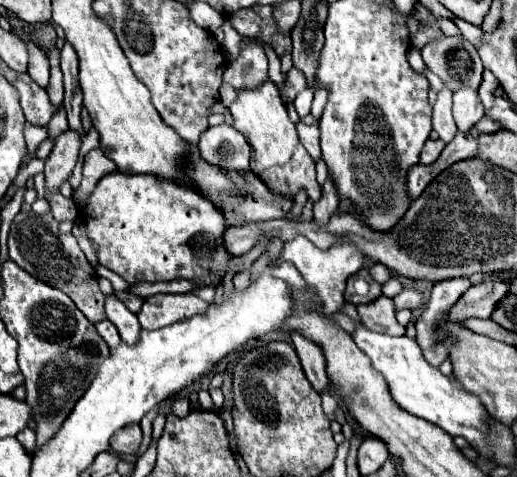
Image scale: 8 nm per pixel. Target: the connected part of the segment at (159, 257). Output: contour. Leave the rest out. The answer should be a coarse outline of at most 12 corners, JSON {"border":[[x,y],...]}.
{"border":[[112,172],[84,216],[128,284],[214,288],[232,260],[196,190]]}

